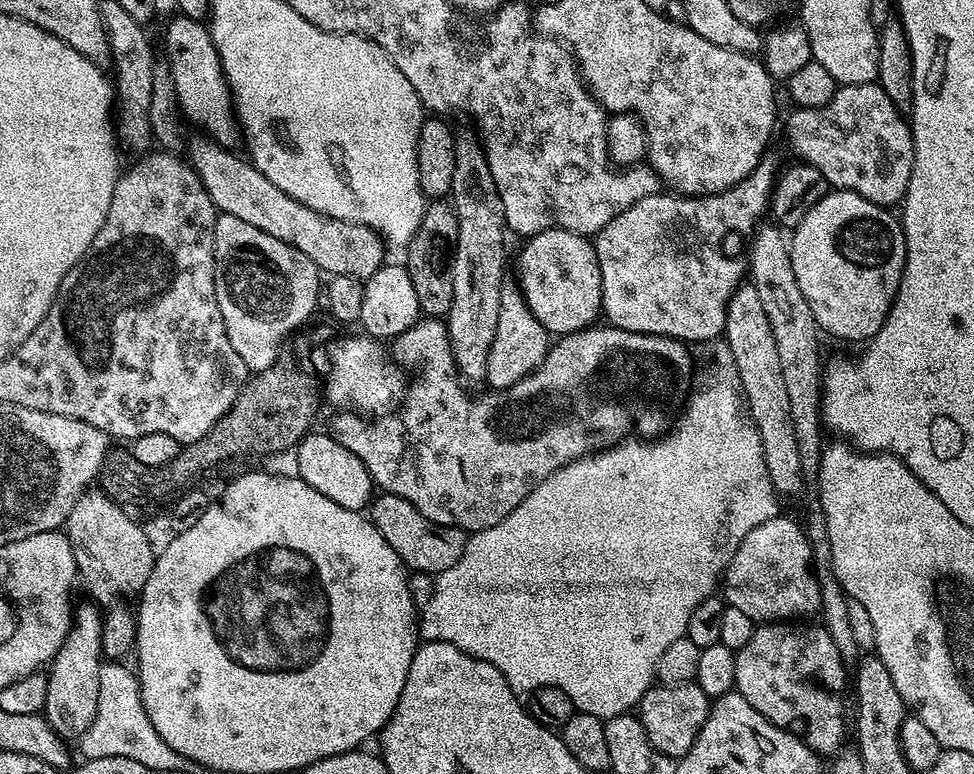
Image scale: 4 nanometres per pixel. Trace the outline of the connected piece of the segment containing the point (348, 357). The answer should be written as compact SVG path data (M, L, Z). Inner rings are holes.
M367 334L359 335L331 345L332 365L328 368L328 381L323 381L322 392L327 403L329 400L333 404L333 409L359 412L365 418L375 418L389 410L399 409L406 391L406 372L399 364L386 359L386 348L381 341Z

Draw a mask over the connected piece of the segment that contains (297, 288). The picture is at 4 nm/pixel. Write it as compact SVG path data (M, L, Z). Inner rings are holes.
M217 215L214 230L214 286L218 298L218 310L222 310L222 322L230 338L230 346L238 350L242 362L246 362L249 373L266 370L278 358L280 349L297 330L309 323L312 311L317 311L317 300L322 293L322 273L302 250L286 242L278 242L270 234L249 226L233 216Z

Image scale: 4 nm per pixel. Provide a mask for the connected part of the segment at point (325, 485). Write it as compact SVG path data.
M309 431L308 435L302 437L300 443L296 445L294 455L296 455L297 469L295 468L295 471L300 479L306 482L306 486L314 486L314 490L318 490L318 494L323 494L325 498L330 498L330 502L338 502L338 506L346 506L346 510L364 512L374 499L374 485L370 470L362 462L362 458L350 454L350 450L346 450L346 446L342 446L342 442L335 440L327 431L316 431Z

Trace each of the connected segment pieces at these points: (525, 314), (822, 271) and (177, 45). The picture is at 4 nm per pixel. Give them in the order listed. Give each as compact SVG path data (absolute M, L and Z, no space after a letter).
M506 282L500 287L500 305L498 306L498 324L494 330L494 342L486 362L486 384L489 389L503 390L514 386L526 378L546 358L550 347L550 334L530 314L520 293L519 283Z
M830 190L817 204L810 206L810 210L806 210L806 218L791 229L788 250L794 278L809 302L821 333L829 332L840 340L867 342L882 330L896 297L906 258L901 221L897 217L895 220L888 212L891 211L887 207L853 192Z
M176 14L164 32L163 55L169 62L174 88L177 90L177 102L183 119L189 124L197 124L201 133L207 134L217 144L235 145L238 140L238 121L232 103L232 91L222 70L218 50L207 27L199 20L191 20Z

